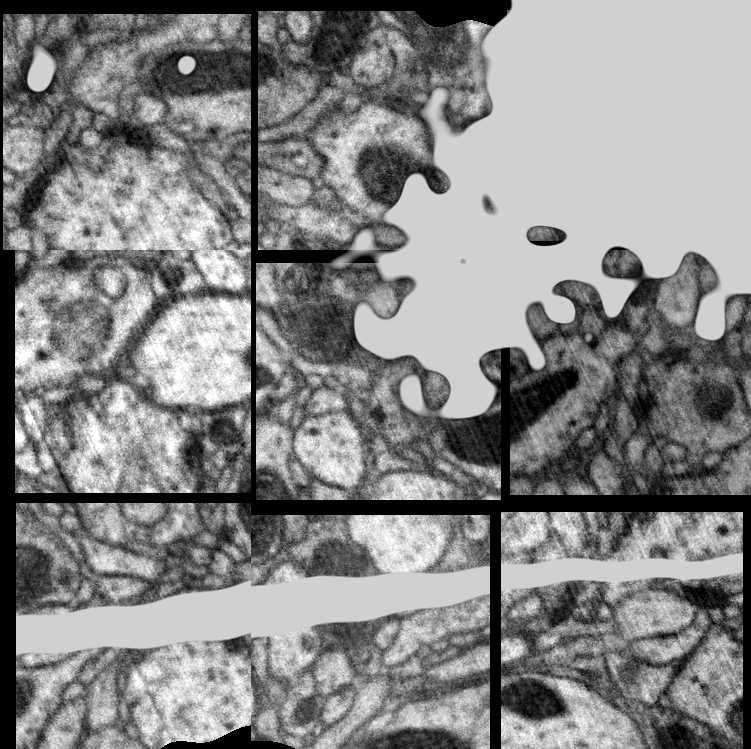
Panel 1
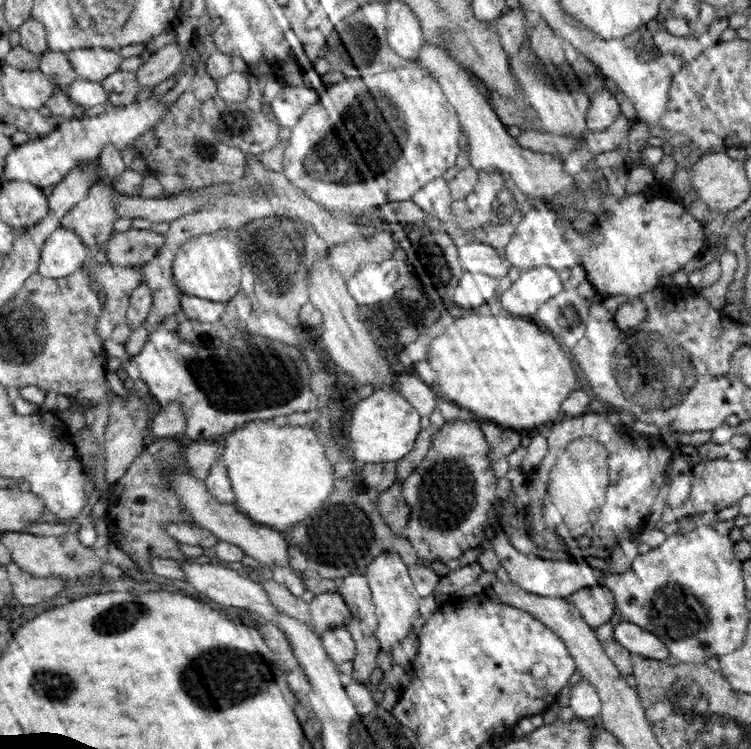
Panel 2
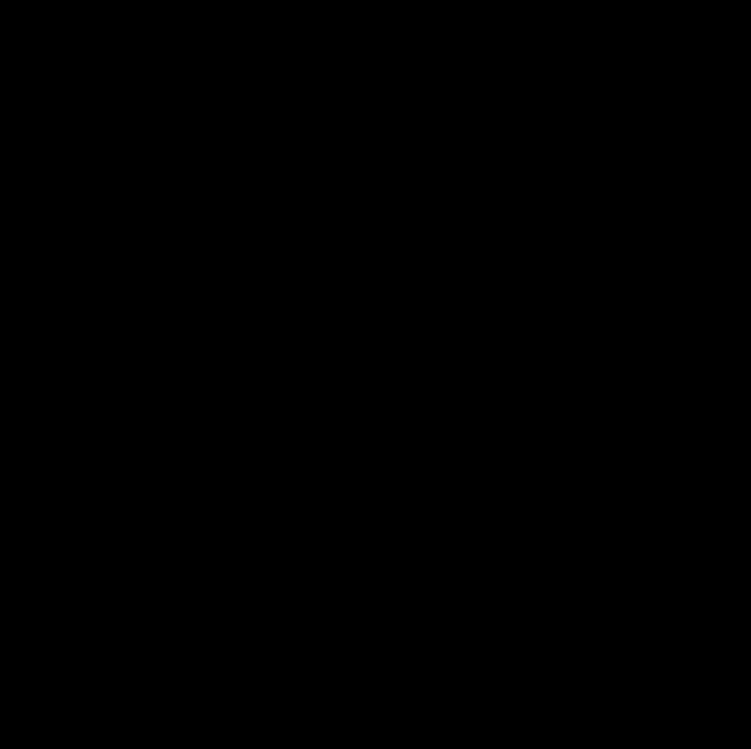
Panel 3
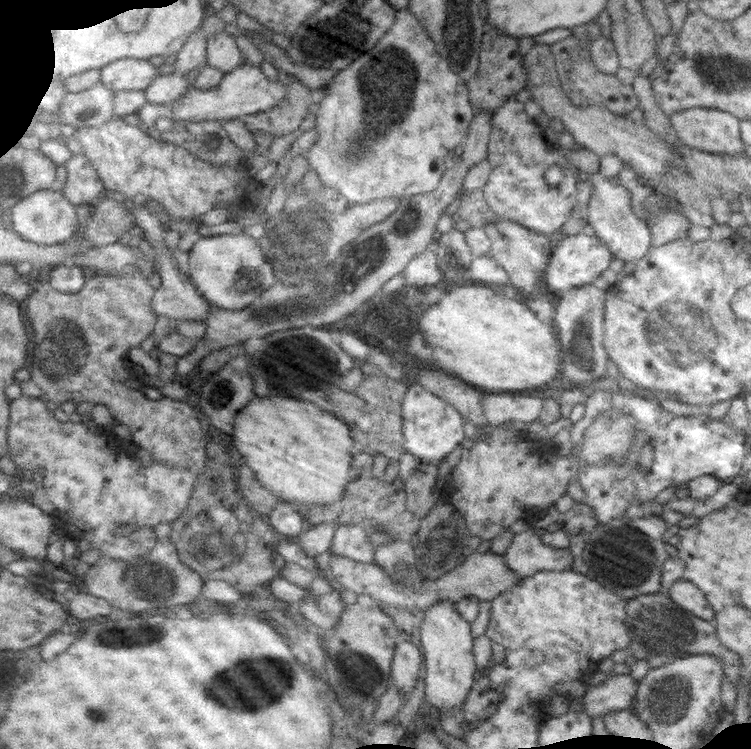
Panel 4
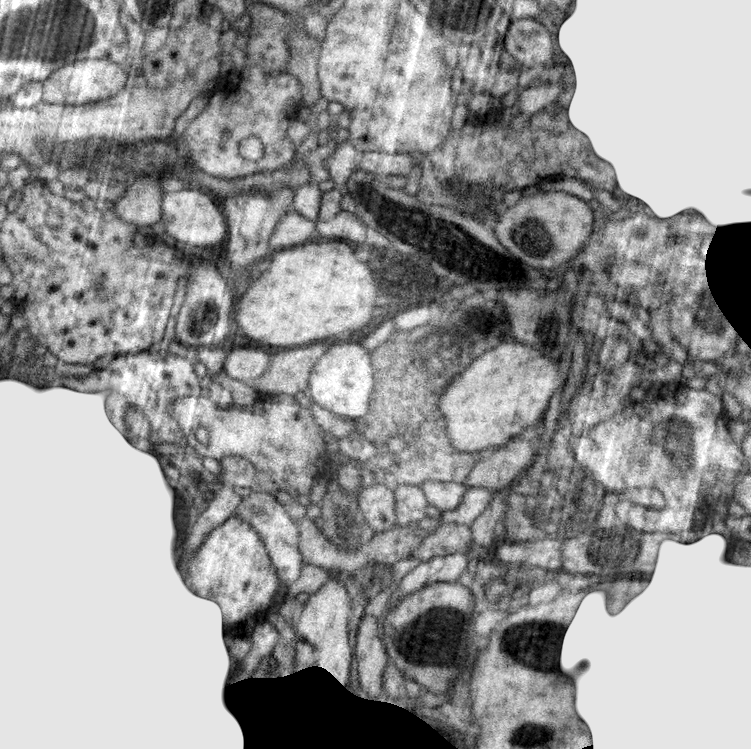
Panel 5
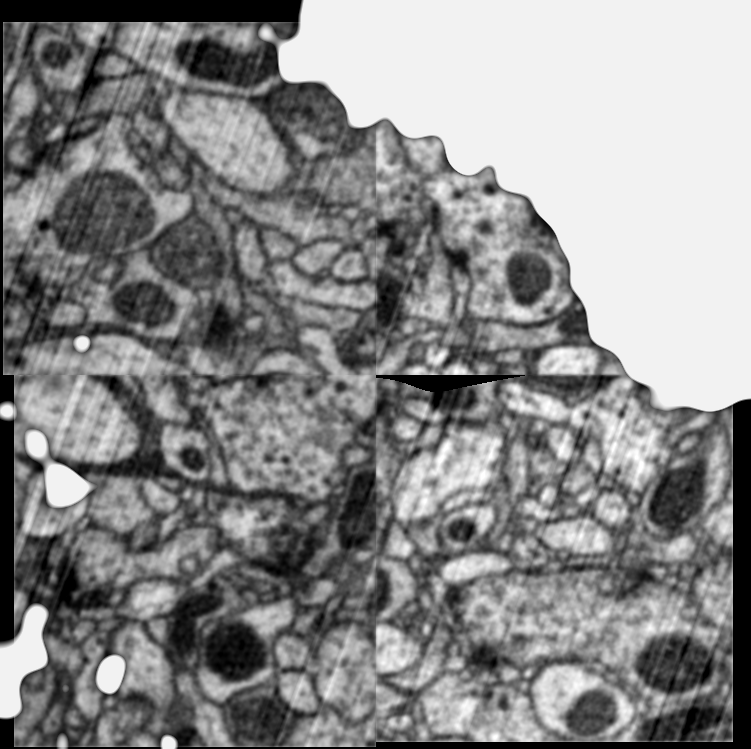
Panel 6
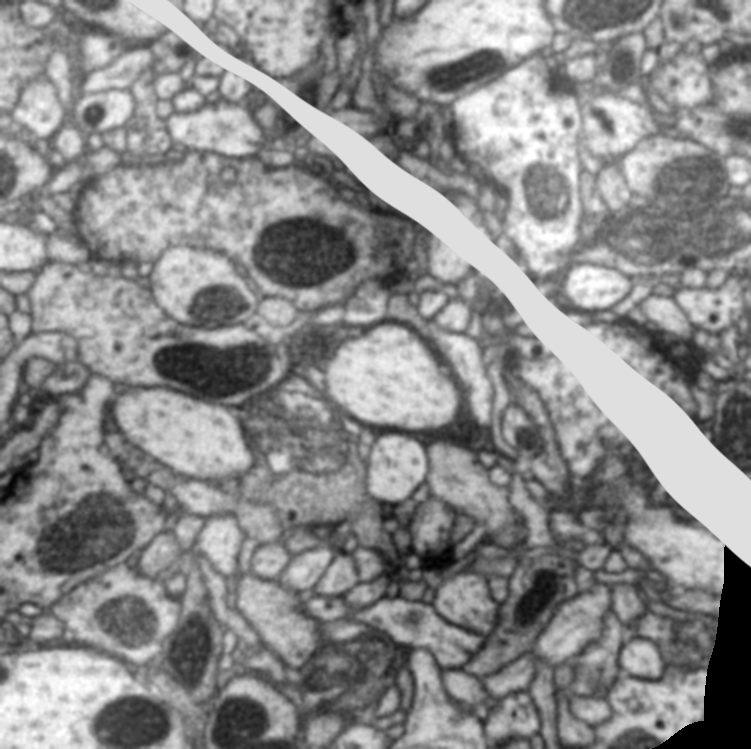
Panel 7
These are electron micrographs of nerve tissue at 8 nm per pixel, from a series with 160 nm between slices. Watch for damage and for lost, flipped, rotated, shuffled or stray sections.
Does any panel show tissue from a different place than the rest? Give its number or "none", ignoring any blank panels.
none

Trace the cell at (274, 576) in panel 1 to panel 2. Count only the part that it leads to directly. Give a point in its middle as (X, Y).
(392, 590)

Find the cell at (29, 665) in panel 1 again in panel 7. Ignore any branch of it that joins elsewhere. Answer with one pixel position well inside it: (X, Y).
(641, 658)

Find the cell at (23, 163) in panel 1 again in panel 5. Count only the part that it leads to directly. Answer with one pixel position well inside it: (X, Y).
(93, 80)

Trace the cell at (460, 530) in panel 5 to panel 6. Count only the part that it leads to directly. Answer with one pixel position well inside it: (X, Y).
(329, 318)

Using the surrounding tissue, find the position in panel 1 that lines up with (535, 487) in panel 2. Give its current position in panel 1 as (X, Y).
(183, 468)

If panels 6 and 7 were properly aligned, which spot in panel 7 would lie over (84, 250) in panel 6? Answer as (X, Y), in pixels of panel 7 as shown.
(63, 563)

